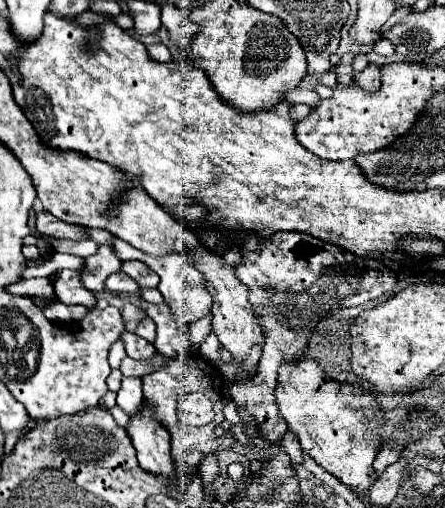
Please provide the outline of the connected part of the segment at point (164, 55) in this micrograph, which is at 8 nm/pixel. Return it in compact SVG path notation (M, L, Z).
M162 43L150 45L150 47L148 47L148 53L150 53L152 59L158 59L158 61L172 61L172 55L170 55L168 47L162 45Z

